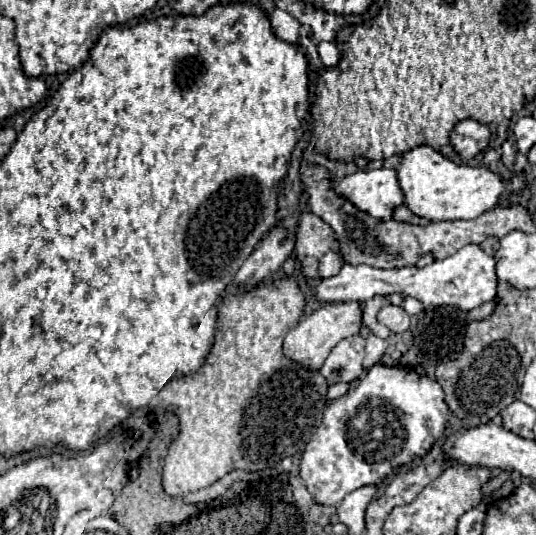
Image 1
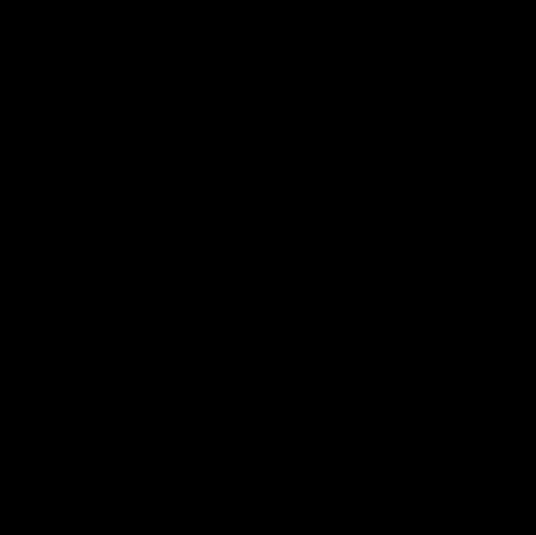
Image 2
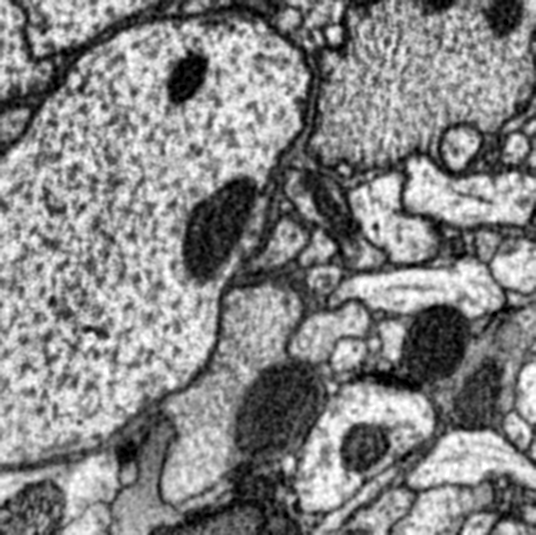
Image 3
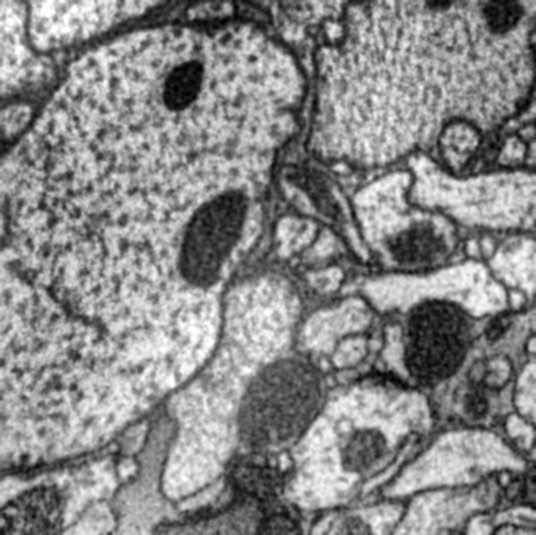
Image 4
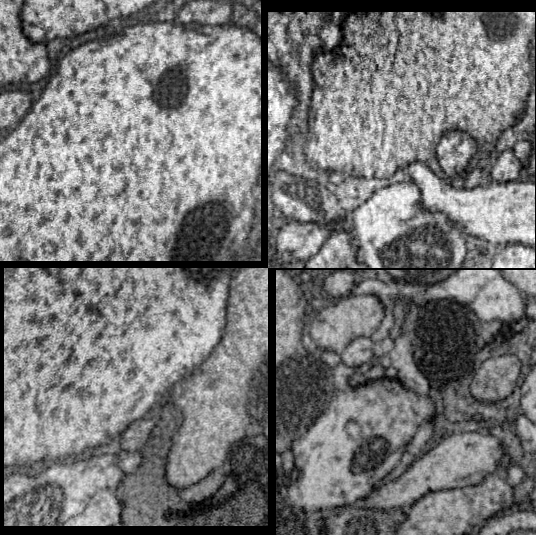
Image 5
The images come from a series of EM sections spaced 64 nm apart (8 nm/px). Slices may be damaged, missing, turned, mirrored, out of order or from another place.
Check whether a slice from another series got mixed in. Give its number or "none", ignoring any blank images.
none

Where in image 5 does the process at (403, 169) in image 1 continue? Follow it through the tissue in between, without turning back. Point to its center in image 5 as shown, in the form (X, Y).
(503, 213)

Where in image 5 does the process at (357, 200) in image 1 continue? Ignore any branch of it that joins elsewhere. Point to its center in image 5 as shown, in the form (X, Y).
(408, 249)

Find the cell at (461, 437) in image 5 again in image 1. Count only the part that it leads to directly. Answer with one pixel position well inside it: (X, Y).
(490, 446)

